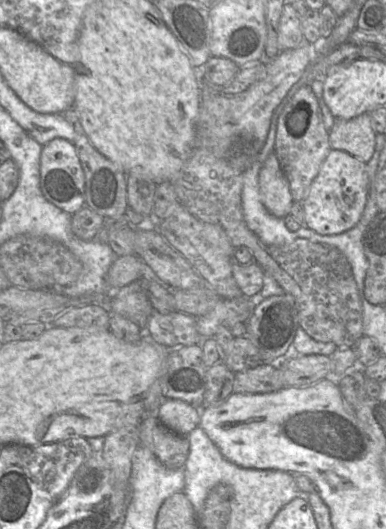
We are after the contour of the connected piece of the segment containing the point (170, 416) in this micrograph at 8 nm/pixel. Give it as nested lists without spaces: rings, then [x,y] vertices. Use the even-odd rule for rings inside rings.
[[[164,399],[159,407],[159,421],[171,431],[187,437],[198,427],[201,406],[193,406],[180,399]]]

